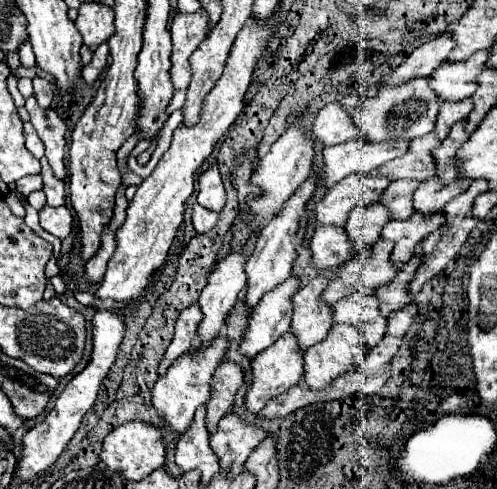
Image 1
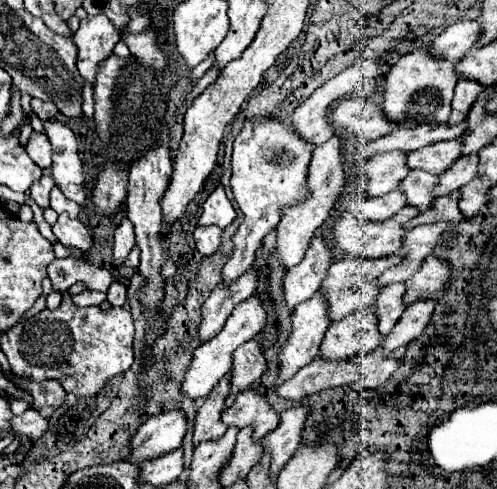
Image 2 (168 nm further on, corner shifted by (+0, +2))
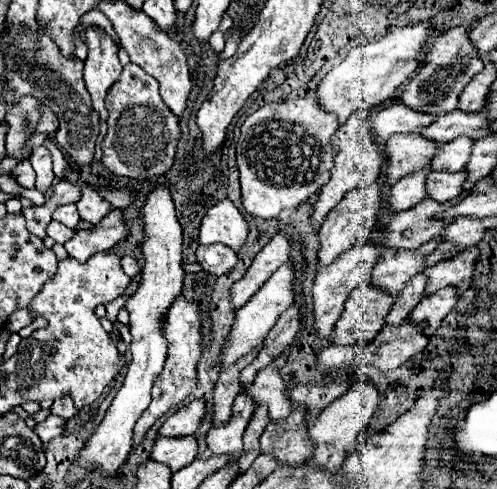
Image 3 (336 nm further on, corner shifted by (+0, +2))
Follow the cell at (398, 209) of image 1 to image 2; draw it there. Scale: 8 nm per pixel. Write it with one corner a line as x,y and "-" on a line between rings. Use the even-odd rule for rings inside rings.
412,170
402,182
400,190
408,198
408,206
414,206
418,212
424,212
424,208
430,208
434,198
432,198
432,188
438,184
438,176
432,176
428,172

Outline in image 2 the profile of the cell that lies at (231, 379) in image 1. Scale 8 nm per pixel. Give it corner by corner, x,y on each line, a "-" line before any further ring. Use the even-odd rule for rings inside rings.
260,338
248,340
242,344
234,354
232,354
232,368
230,368
230,394
226,396
226,406
228,408
236,394
244,392
252,382
256,382
266,370
266,360
262,356
260,348

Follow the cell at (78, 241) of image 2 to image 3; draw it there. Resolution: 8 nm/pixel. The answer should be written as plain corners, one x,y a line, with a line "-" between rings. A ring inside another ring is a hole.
112,210
98,226
92,230
76,230
74,238
64,244
68,254
78,262
86,262
90,256
98,252
106,252
114,248
118,242
126,240
130,234
124,216
120,210

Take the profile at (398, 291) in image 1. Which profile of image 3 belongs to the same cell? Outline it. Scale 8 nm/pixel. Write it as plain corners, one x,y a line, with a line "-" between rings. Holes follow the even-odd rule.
476,246
456,254
450,260
442,260
428,268
424,272
428,276
428,294
434,294
440,288
460,288
460,294
472,286
472,276
474,276
474,266
480,258
480,250

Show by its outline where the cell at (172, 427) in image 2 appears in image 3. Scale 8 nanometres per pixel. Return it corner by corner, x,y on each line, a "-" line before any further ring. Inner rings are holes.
194,400
188,406
180,408
174,412
162,426
160,426
160,436
188,436
198,430
202,424
202,418
206,414
206,402
204,400

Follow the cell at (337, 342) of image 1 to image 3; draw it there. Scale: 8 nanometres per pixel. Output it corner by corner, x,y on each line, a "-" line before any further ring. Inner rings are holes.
360,284
348,298
342,318
334,328
334,344
348,346
356,342
370,342
386,324
386,316
394,304
394,296
376,288

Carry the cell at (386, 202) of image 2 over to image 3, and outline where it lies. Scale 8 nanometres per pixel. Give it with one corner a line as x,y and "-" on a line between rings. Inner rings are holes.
422,168
414,174
404,176
390,188
388,204
394,212
402,212
408,208
414,208
418,202
426,198
426,176
432,172
432,168

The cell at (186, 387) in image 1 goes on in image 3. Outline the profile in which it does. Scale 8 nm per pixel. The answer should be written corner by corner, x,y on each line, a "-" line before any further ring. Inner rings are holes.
286,262
282,264
274,274
272,278
252,296
252,300
248,304
244,304
244,308
238,310
238,316
236,316
236,322
230,330
230,340
220,356
220,366
224,364
232,364
232,360
252,352
252,348
260,346
262,340
266,338
266,334
272,330
272,326
276,324
276,320
280,318
280,314
290,308
294,304
294,282
296,282
296,276
294,276
294,270
292,270
292,264

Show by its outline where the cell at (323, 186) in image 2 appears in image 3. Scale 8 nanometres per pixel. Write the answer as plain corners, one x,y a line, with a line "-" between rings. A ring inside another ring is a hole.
356,110
344,126
338,128
336,136
334,136
334,144
336,144
336,156
334,156
334,168
332,168
332,178
330,182
320,190
320,198
318,202
314,204
314,216
312,216
312,222
314,222
314,230
320,228
324,216
342,200
342,196
346,192
350,192
352,188
356,186
368,186
368,184
374,184
380,176
380,170
382,170
382,162
384,162
384,156
382,156
382,150
380,146
376,144
376,140
372,138
372,128
370,128
370,110

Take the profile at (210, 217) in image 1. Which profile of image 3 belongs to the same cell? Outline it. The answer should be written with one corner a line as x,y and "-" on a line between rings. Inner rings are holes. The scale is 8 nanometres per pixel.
222,244
198,246
196,256
198,256
198,264
206,272
210,272
210,274
214,274
218,278
224,276
224,274
228,274
236,266
236,262
238,262
236,252
232,252
230,248
224,248

